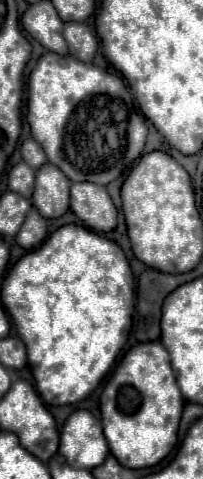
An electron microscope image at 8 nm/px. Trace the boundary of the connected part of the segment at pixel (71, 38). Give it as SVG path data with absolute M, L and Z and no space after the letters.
M66 23L64 25L64 39L70 47L70 55L78 61L90 63L98 51L98 39L86 23Z

